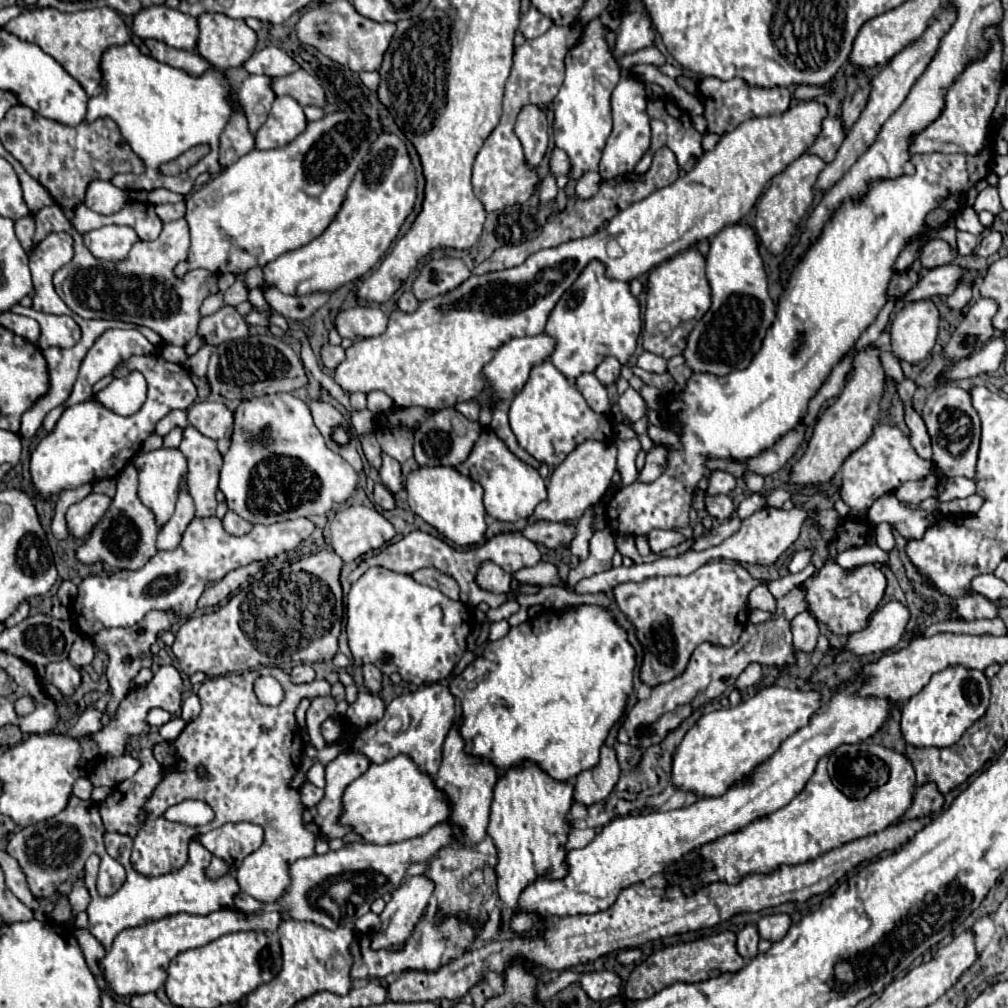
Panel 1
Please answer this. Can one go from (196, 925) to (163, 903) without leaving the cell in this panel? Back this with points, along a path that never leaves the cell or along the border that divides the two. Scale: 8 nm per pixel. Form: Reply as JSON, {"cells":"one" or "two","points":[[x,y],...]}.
{"cells":"two","points":[[107,951],[112,947],[114,938],[126,928],[143,926],[144,924],[181,913],[207,916],[218,910],[237,909]]}

